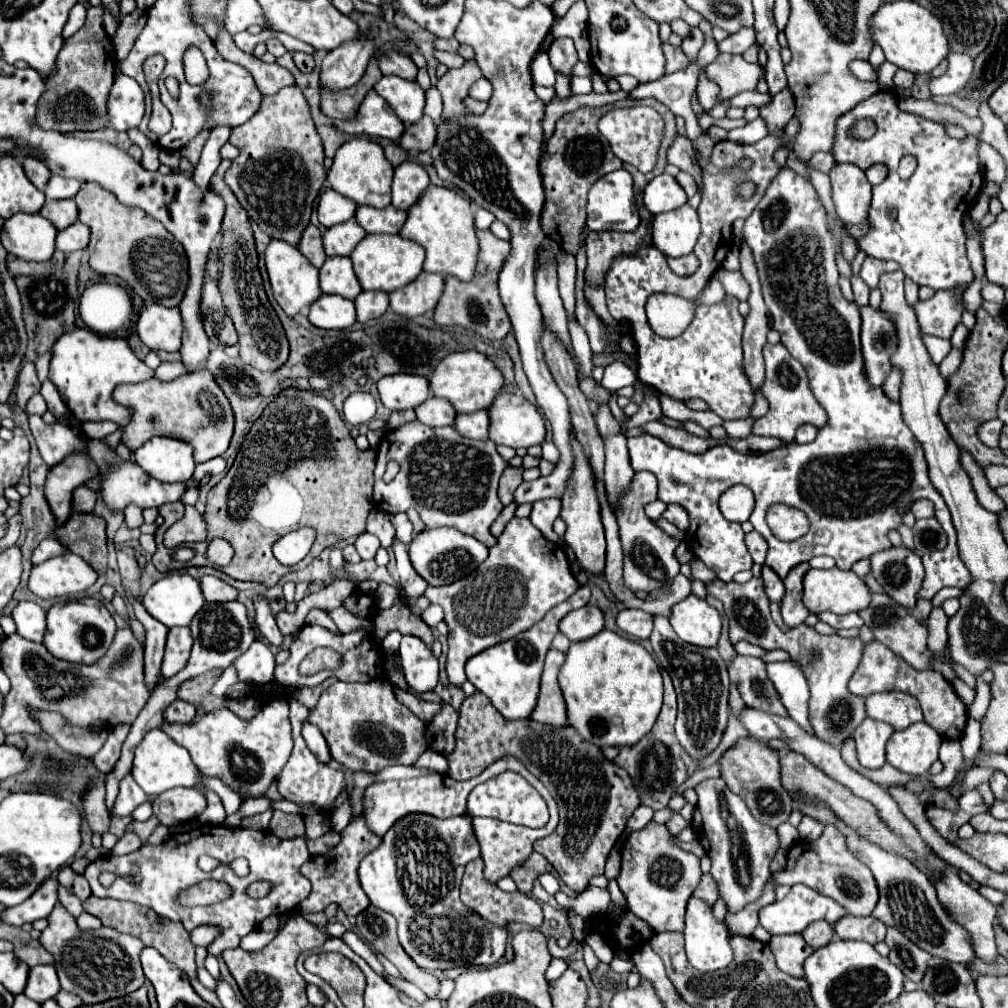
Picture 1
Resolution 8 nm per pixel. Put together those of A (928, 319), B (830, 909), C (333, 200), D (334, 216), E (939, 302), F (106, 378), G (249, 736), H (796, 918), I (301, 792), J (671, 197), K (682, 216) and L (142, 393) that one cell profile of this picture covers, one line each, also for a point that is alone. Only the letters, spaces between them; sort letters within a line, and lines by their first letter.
A E
B H
C D
F
G
I
J
K
L

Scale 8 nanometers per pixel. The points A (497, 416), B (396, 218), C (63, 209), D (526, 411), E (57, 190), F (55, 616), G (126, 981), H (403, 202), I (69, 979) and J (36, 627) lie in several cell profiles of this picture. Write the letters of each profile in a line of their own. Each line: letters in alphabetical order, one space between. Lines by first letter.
A D
B
C
E
F
G I
H
J

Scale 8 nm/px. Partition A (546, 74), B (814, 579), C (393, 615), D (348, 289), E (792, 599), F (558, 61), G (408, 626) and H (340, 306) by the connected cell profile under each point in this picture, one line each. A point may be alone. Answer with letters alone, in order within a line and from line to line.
A
B
C G
D
E
F
H

